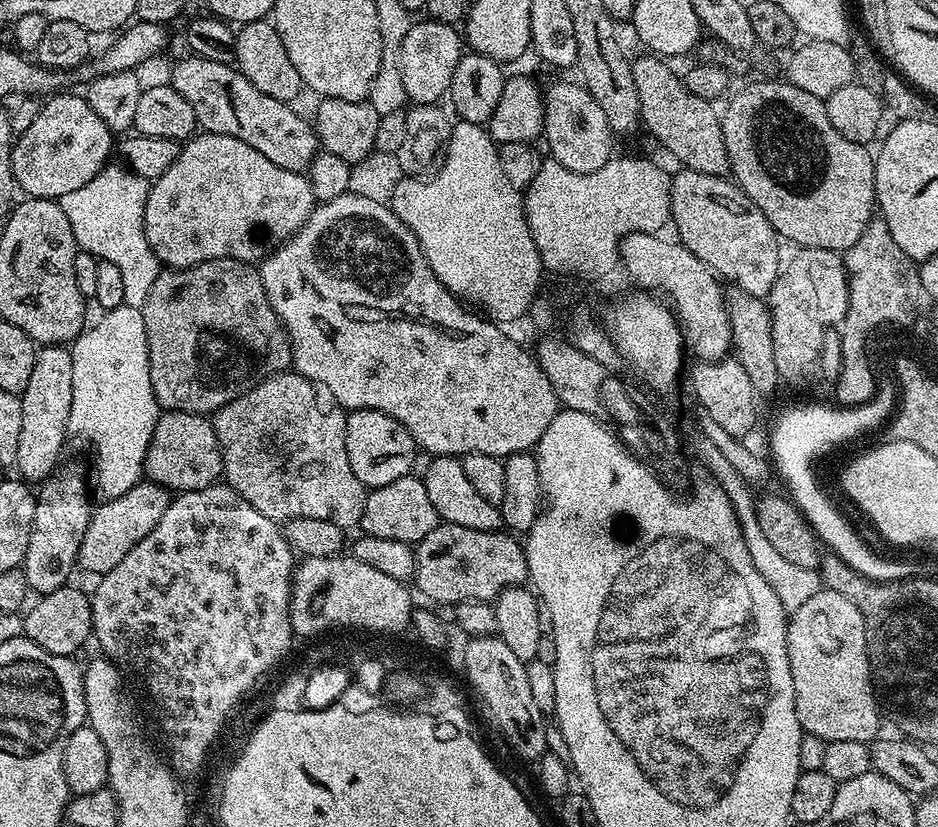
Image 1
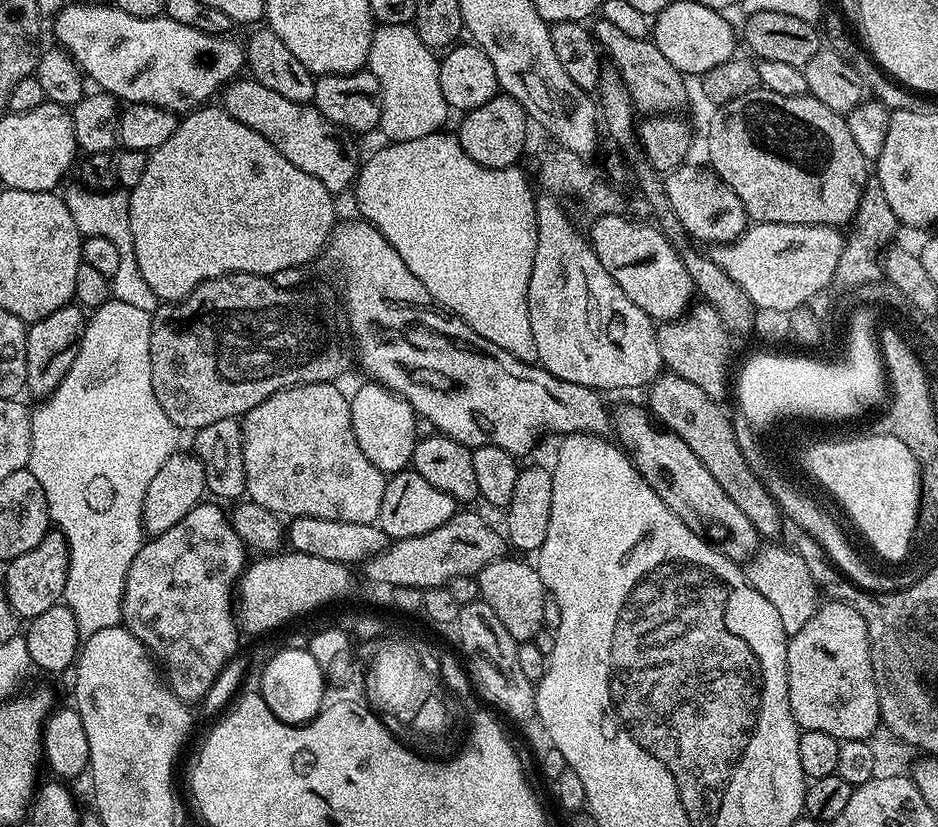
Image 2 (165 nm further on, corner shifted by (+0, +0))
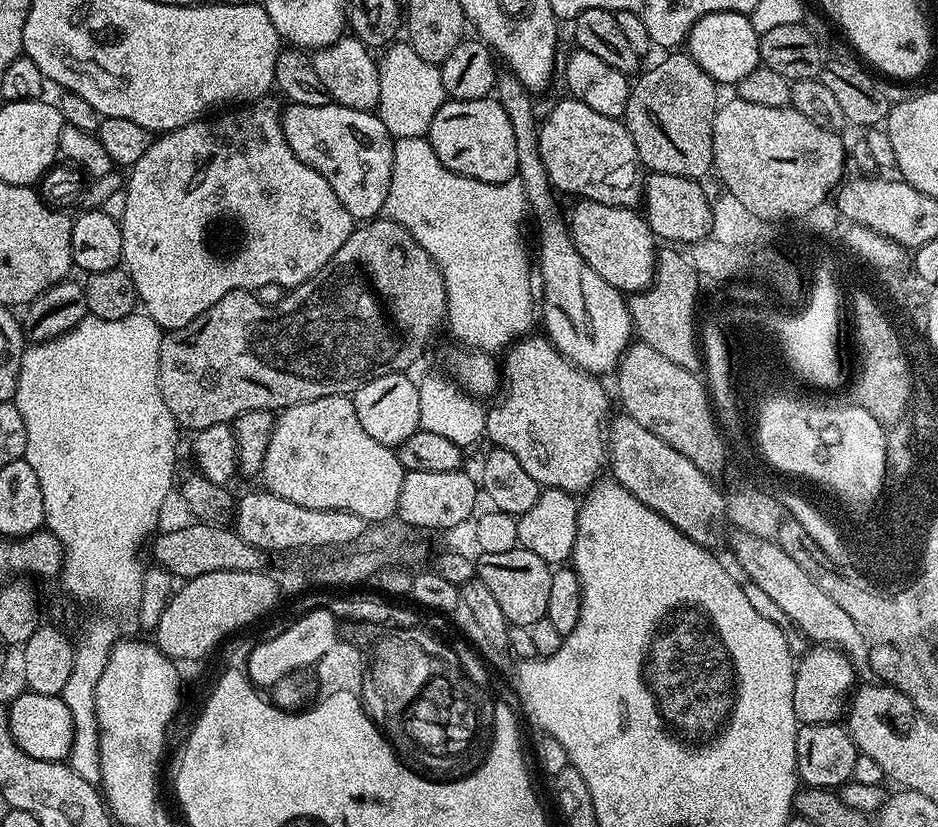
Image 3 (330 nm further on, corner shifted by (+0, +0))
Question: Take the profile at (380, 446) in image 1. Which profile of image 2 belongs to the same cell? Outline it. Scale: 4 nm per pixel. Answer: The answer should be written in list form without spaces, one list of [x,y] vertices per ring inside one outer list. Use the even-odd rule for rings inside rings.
[[[367,383],[350,396],[350,418],[354,426],[354,438],[358,438],[362,454],[366,454],[366,458],[370,458],[370,462],[374,462],[378,470],[386,474],[403,472],[411,465],[416,449],[416,411],[410,406],[410,402],[403,400],[385,384]]]

